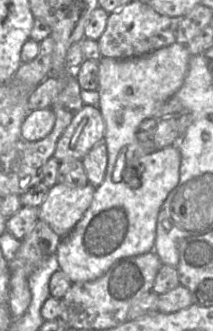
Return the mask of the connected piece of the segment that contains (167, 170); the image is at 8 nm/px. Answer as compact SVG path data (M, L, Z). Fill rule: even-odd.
M180 43L128 59L100 57L97 91L99 109L105 121L104 142L107 146L108 165L105 179L95 189L89 208L71 232L61 237L57 247L59 270L62 270L71 282L94 280L102 276L120 258L154 251L158 213L169 193L179 183L181 154L178 145L167 146L151 154L140 154L140 141L136 133L141 122L151 118L155 110L173 97L183 85L190 57L187 46Z

